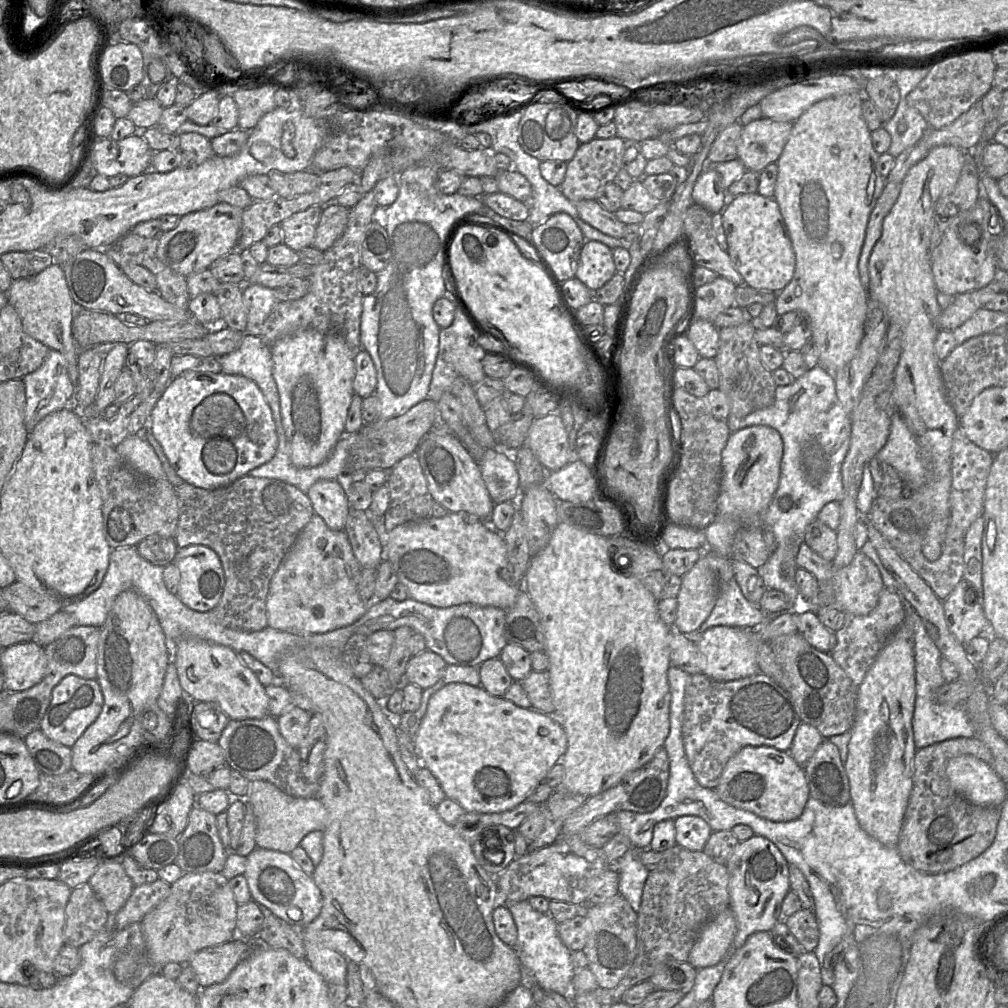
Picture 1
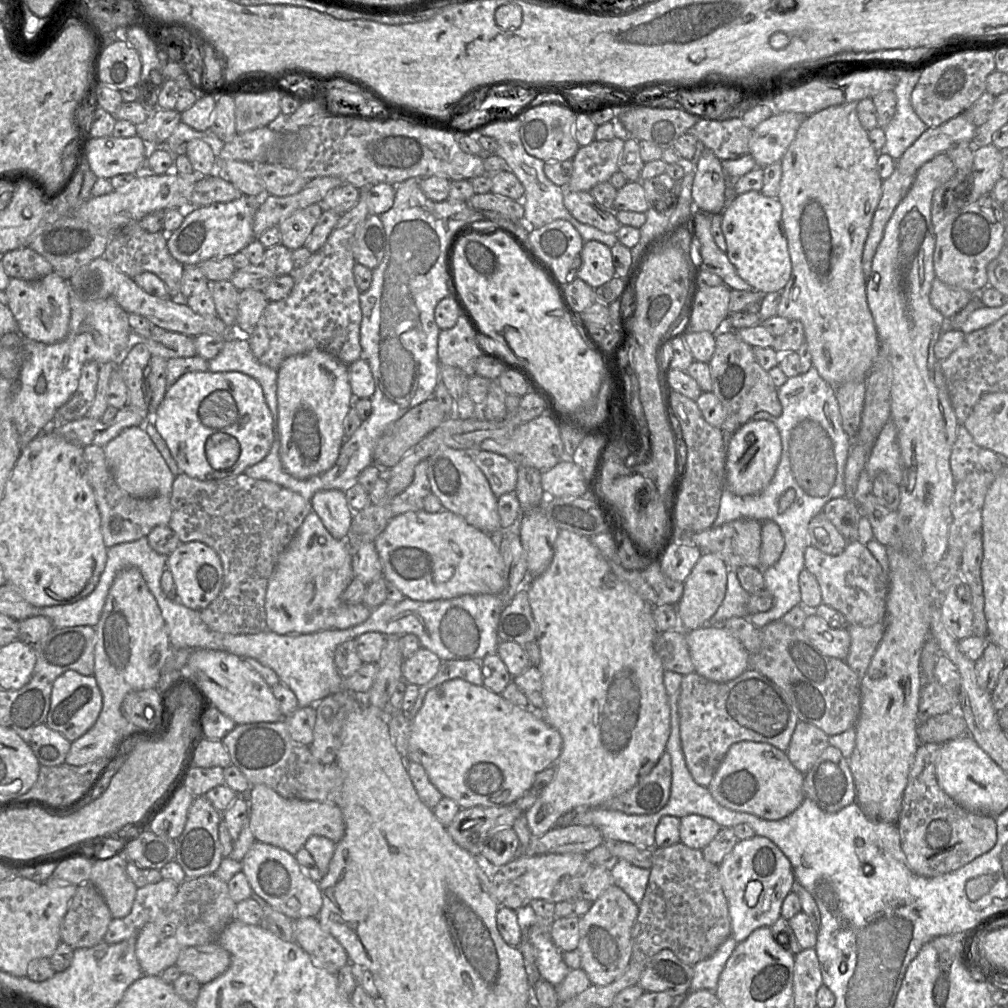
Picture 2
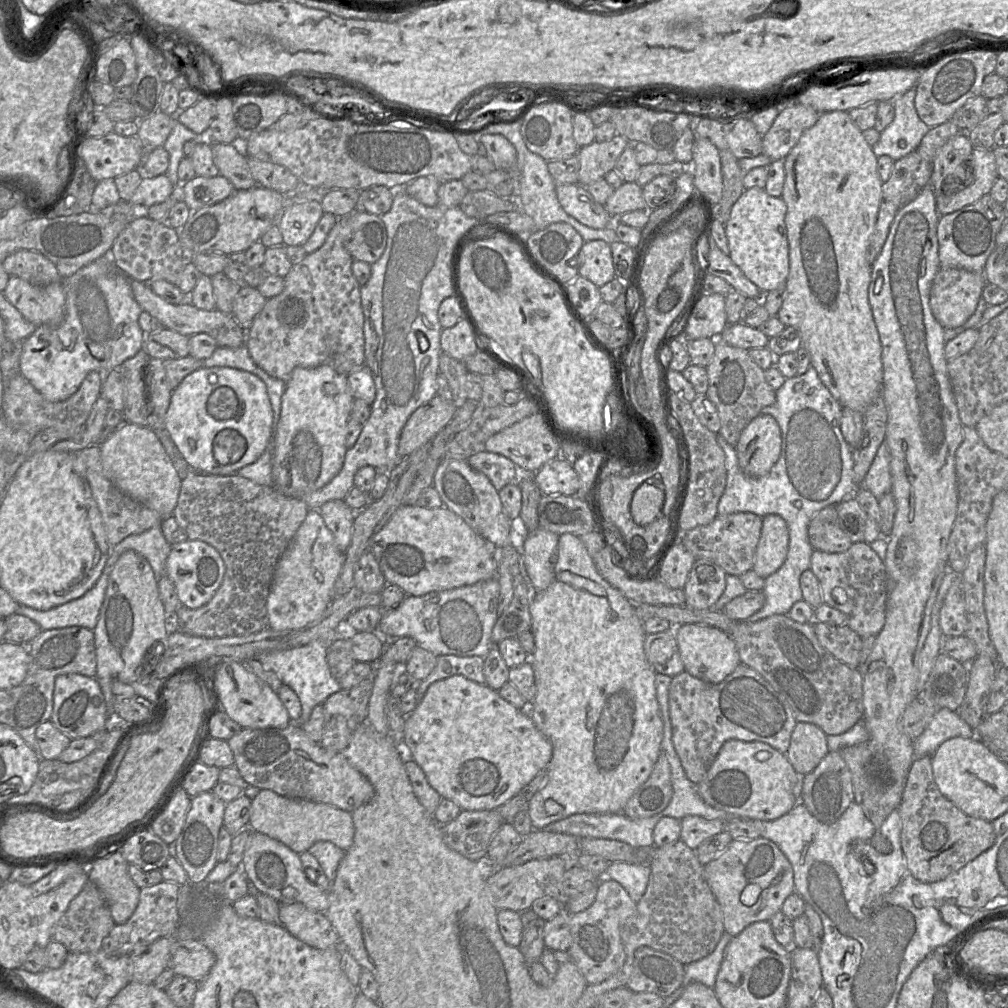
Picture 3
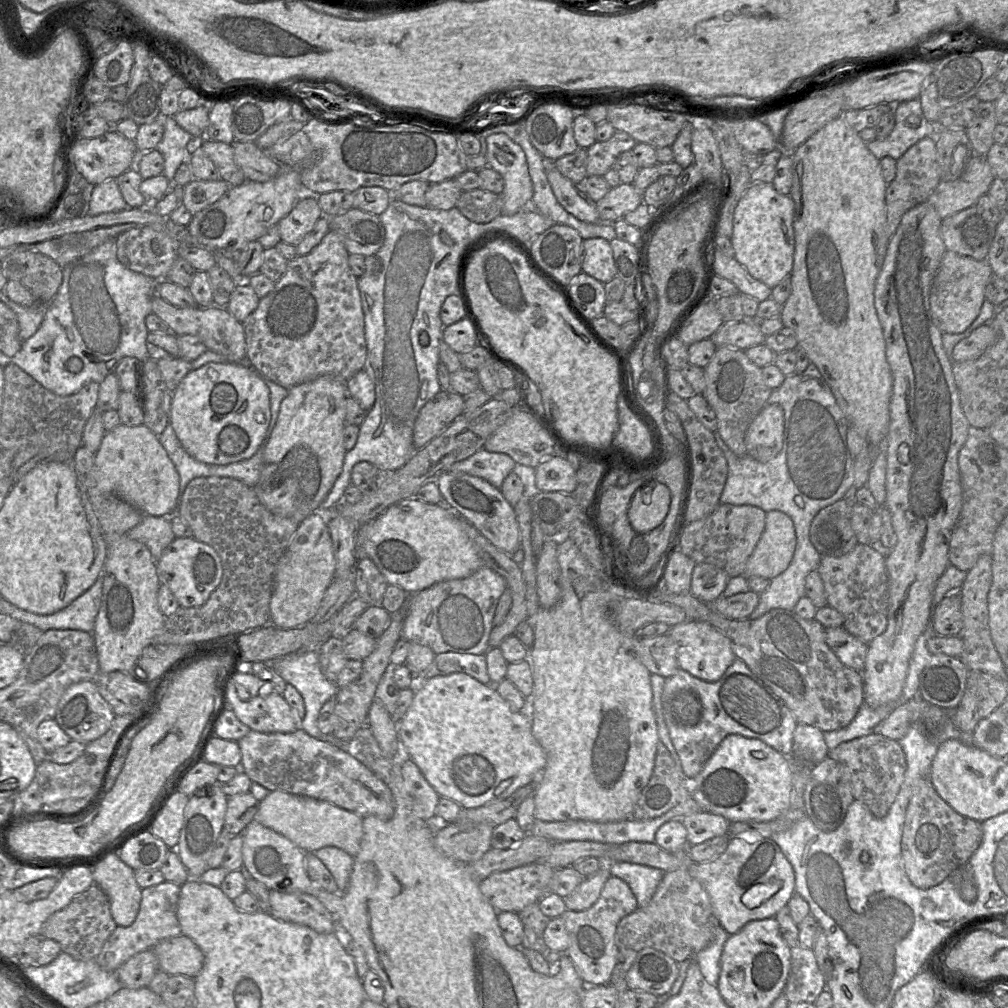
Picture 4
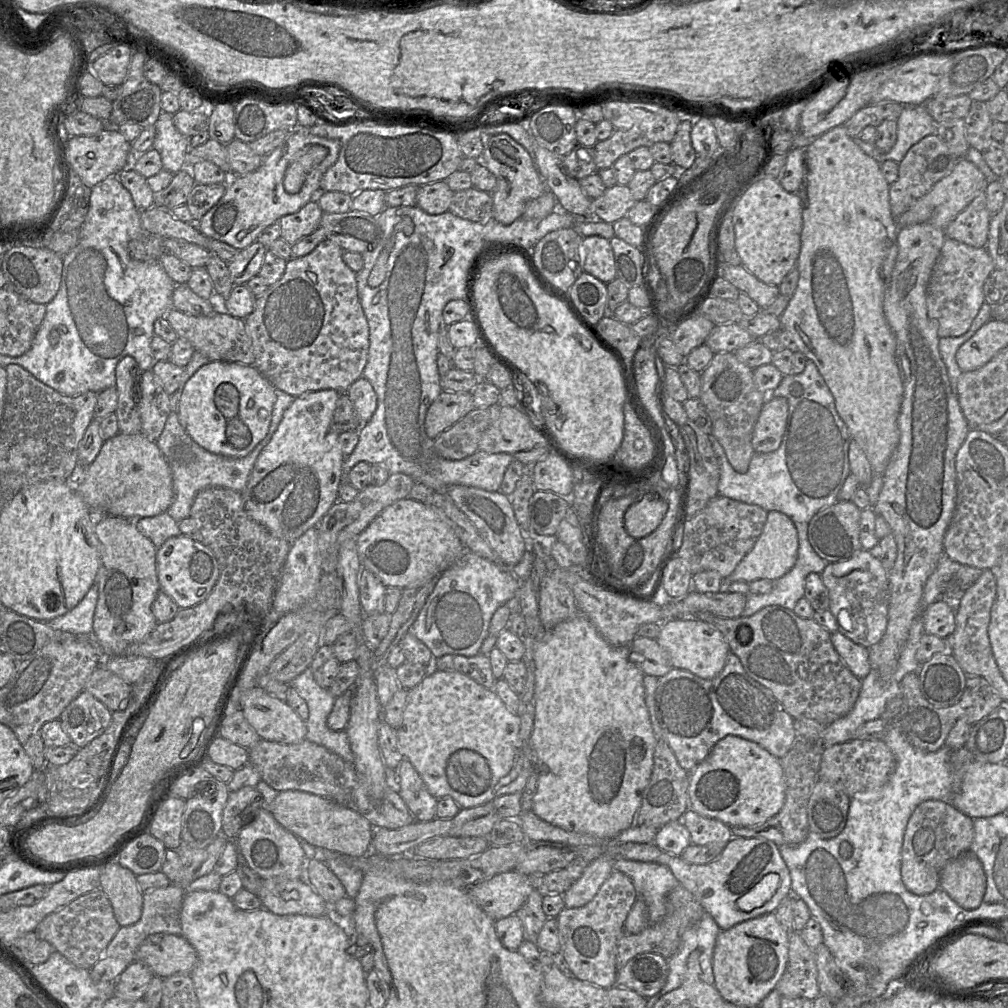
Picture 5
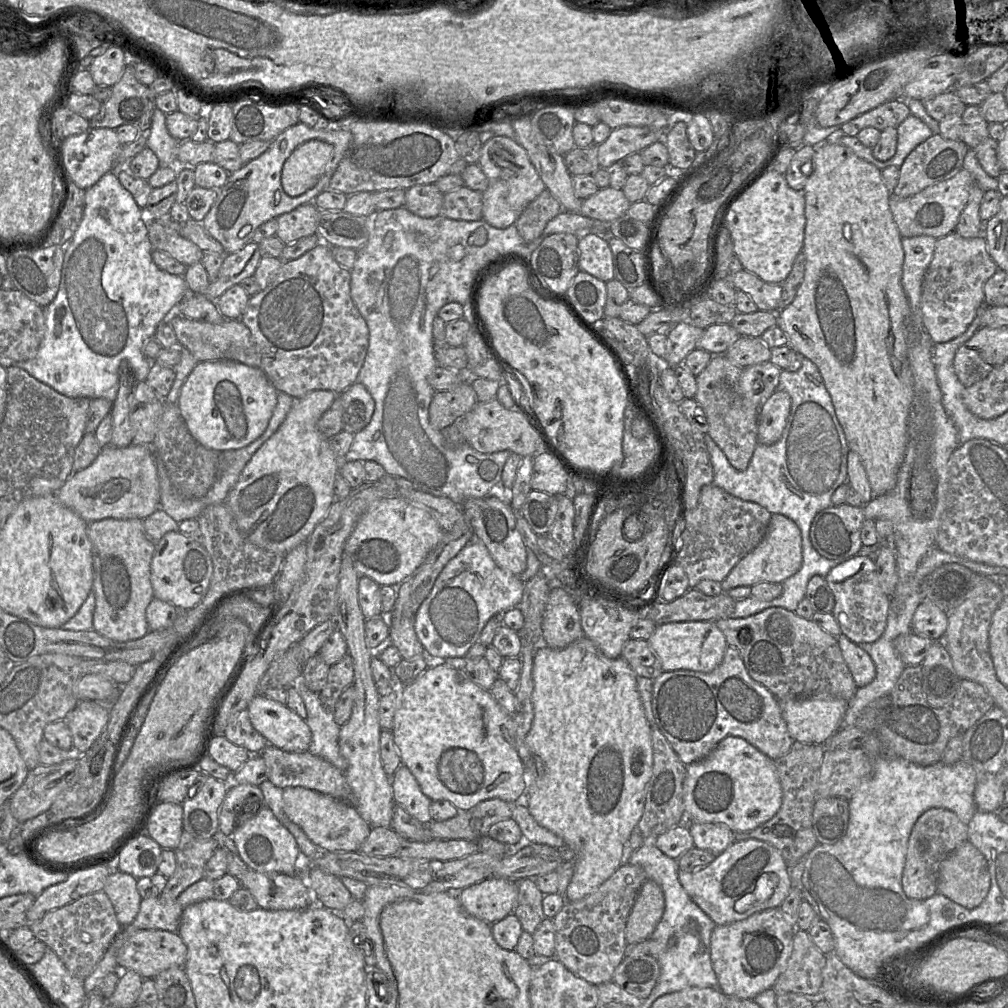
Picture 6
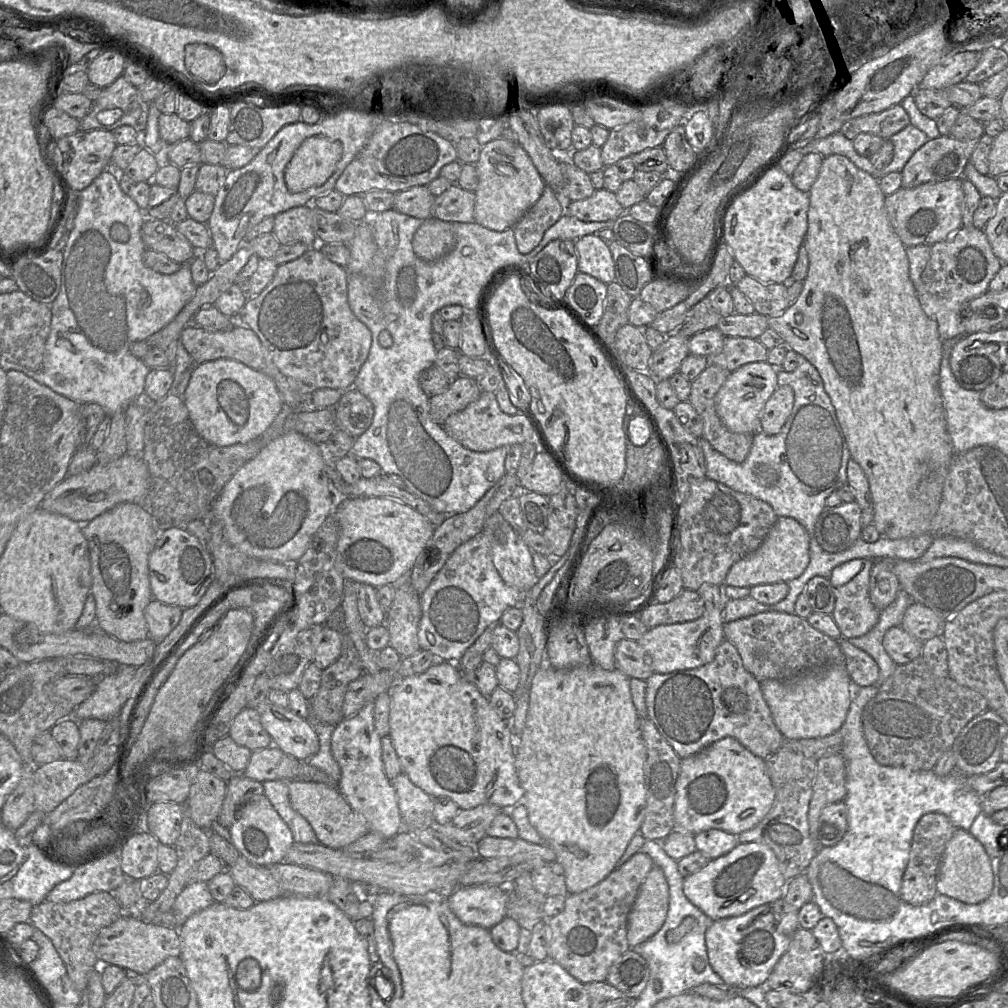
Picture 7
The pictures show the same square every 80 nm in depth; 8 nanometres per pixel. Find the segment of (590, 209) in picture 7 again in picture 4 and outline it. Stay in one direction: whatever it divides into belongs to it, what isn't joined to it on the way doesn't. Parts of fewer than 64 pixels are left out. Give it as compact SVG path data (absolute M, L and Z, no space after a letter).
M621 183L596 202L601 222L615 222L643 202L643 191L632 183Z

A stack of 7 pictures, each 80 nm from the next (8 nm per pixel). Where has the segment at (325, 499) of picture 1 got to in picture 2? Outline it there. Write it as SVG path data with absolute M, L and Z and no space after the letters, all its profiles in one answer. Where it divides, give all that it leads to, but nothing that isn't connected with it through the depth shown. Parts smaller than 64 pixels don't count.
M338 489L320 490L310 500L330 534L338 540L346 540L354 512L348 504L346 493Z

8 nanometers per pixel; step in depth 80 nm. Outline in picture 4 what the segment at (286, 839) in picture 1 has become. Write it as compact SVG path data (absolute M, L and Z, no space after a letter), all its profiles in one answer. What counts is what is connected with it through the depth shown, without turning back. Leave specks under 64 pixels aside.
M270 791L259 802L255 821L292 841L304 852L315 852L325 846L343 849L352 857L360 850L363 836L363 817L330 802L284 791Z

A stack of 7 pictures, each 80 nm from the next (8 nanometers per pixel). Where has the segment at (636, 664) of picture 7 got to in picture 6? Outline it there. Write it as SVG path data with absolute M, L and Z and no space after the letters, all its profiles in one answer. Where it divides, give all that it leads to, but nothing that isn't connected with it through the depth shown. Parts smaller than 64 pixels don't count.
M629 639L622 648L621 657L637 676L654 680L663 673L660 659L647 640Z

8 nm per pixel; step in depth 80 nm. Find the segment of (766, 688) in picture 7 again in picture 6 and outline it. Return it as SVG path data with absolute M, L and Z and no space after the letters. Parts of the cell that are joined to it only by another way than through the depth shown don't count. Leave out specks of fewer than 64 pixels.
M829 695L780 701L782 717L794 741L823 744L842 727L847 702Z

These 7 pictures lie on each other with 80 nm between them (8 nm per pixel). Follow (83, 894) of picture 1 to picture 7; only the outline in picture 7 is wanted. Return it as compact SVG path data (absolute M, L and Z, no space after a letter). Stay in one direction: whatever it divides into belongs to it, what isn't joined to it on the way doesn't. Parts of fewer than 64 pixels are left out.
M98 891L71 902L43 901L33 907L28 922L52 941L66 966L68 976L75 988L82 993L87 989L90 972L100 965L93 951L93 943L99 932L115 922L121 915L121 906L112 892Z

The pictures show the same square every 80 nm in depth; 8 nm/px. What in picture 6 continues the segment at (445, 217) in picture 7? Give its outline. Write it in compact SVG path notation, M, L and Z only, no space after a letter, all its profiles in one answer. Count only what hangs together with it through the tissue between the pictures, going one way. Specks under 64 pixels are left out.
M466 186L445 193L440 215L454 220L482 220L482 193Z

